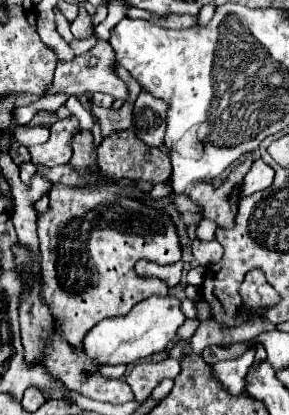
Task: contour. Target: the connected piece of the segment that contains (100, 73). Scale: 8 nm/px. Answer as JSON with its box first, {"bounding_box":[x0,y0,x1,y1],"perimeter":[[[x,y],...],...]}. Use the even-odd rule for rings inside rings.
{"bounding_box":[46,41,128,99],"perimeter":[[[98,41],[94,49],[74,57],[70,63],[58,63],[58,69],[54,73],[52,85],[46,89],[46,95],[56,95],[56,93],[66,93],[66,95],[86,95],[86,93],[108,93],[112,97],[128,99],[128,87],[126,83],[116,75],[116,57],[112,53],[112,45],[108,41]]]}

